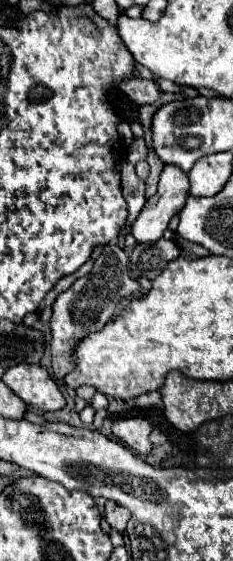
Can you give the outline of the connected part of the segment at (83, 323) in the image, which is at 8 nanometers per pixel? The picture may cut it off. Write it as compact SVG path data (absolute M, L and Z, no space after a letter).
M112 242L102 248L100 256L94 260L90 274L78 278L66 292L62 292L56 298L52 306L52 320L50 320L50 330L52 330L50 350L52 350L52 370L60 384L64 384L64 376L74 368L74 360L72 360L74 346L90 332L102 330L104 324L116 312L118 302L138 290L140 290L138 282L128 276L128 258L124 250Z

